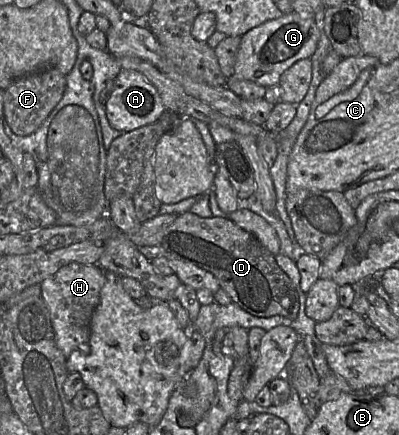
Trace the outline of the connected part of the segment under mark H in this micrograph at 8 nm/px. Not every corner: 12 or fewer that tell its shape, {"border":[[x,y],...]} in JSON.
{"border":[[72,262],[40,284],[56,345],[89,354],[106,274]]}

